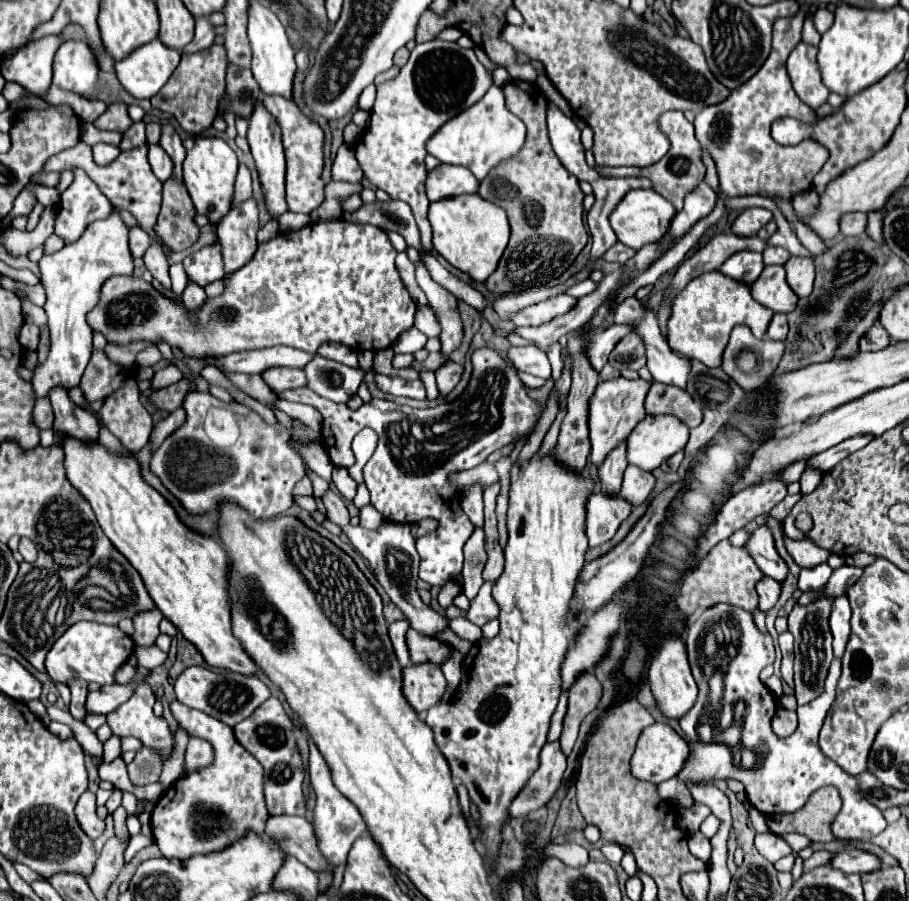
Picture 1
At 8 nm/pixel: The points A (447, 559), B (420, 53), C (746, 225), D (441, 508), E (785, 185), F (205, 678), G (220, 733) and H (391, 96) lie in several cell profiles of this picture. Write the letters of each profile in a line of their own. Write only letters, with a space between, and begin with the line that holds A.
A D
B H
C
E
F
G

